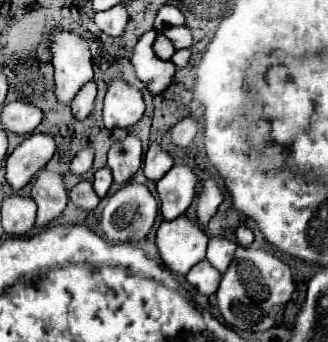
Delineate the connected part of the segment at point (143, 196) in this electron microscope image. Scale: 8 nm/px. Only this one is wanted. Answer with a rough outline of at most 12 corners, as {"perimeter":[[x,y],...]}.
{"perimeter":[[126,182],[102,212],[112,242],[144,238],[156,200],[140,182]]}

